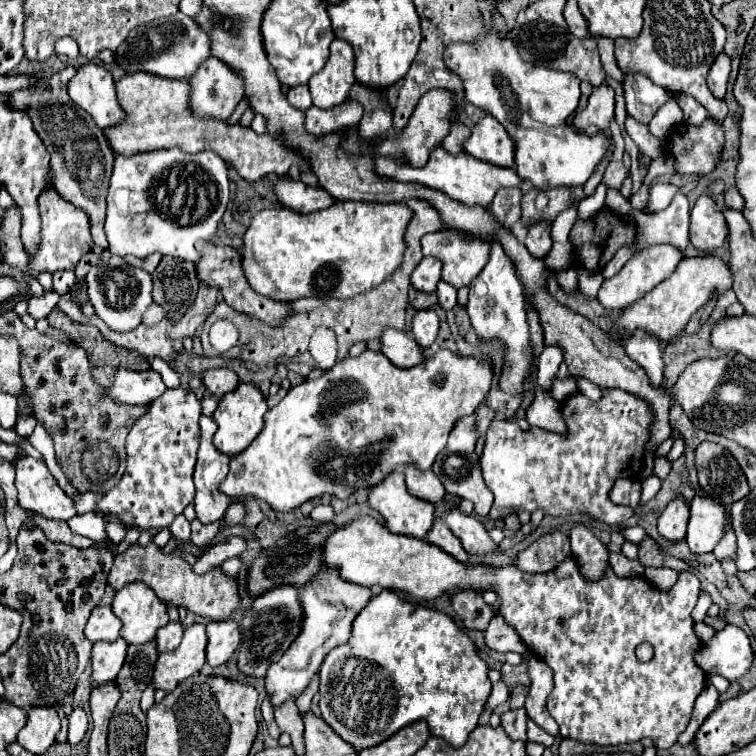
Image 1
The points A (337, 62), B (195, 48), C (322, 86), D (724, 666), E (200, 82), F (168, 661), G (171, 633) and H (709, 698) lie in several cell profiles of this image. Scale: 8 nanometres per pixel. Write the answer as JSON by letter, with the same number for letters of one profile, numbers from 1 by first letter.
{"A":1,"B":2,"C":1,"D":3,"E":4,"F":5,"G":6,"H":7}

